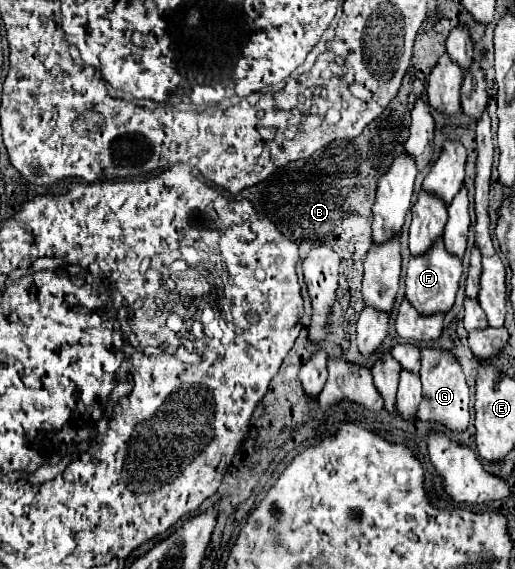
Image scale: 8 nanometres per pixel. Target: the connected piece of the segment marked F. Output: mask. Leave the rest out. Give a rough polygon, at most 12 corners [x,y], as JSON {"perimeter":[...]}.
{"perimeter":[[436,239],[410,257],[406,297],[424,315],[454,305],[462,261]]}

